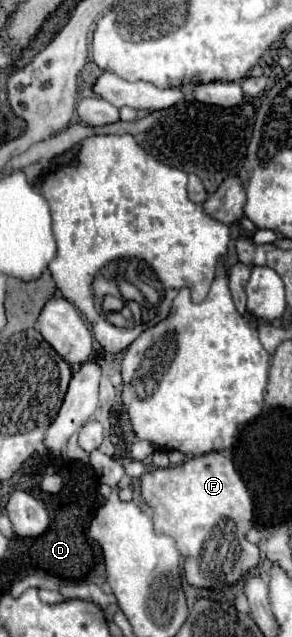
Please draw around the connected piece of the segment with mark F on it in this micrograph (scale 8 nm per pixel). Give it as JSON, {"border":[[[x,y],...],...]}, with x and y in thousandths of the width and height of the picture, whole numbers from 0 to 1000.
{"border":[[[777,708],[719,710],[685,717],[658,717],[623,730],[575,736],[527,736],[486,746],[486,780],[521,796],[534,840],[575,840],[603,846],[616,874],[630,878],[637,912],[658,922],[747,928],[781,918],[808,918],[849,896],[890,884],[884,856],[842,846],[842,837],[870,824],[870,777],[829,755],[822,743]]]}

